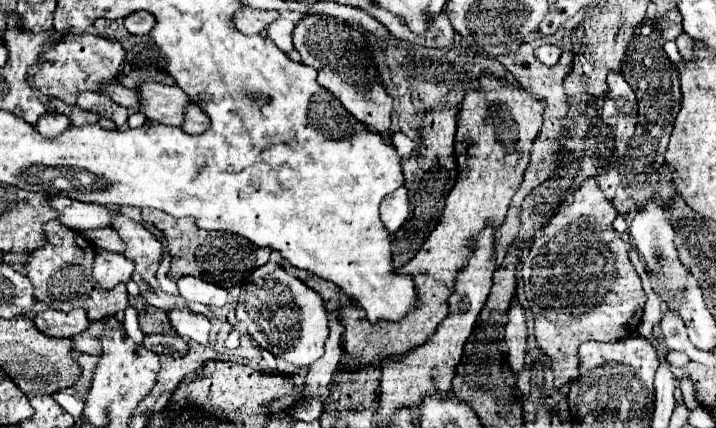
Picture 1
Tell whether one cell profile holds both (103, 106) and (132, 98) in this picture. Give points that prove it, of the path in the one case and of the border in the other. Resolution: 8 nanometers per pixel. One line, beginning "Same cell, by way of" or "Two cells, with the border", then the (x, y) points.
Two cells, with the border (101, 92), (104, 95), (110, 97), (112, 101), (115, 101), (116, 103), (119, 103), (120, 105), (127, 107), (130, 113)

